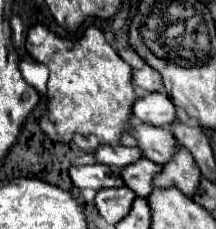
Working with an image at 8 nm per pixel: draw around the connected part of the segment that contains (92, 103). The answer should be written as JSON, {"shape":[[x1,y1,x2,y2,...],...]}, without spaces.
{"shape":[[35,24,29,28,25,48,35,62,49,66,47,110,39,120,41,130,55,142,69,142,77,132,97,136,101,144,115,144,123,134,123,122,131,116,135,92,131,86,131,66,103,38,99,30,85,30,77,38,63,38,49,28]]}

